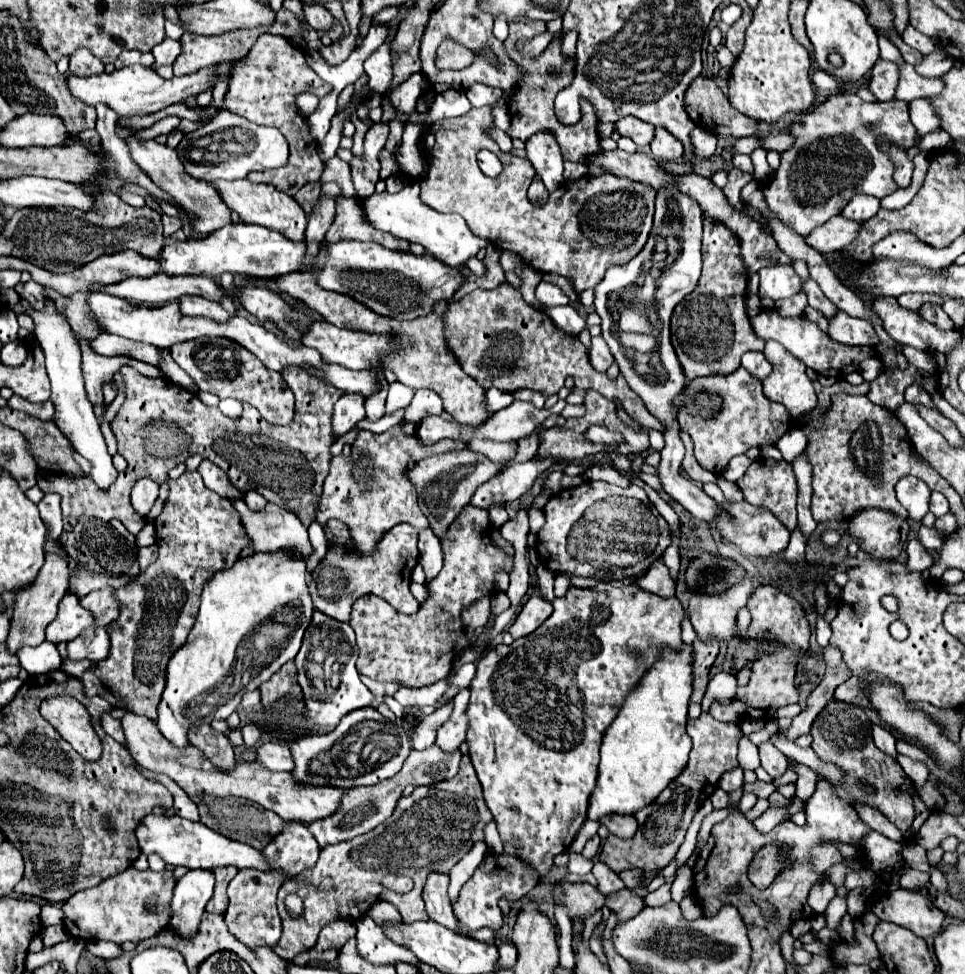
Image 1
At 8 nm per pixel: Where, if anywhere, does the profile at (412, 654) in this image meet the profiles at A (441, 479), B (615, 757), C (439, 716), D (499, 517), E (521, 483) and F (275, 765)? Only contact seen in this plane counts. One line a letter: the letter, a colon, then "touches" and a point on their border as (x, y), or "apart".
A: touches (454, 519)
B: apart
C: apart
D: touches (489, 519)
E: touches (478, 506)
F: apart

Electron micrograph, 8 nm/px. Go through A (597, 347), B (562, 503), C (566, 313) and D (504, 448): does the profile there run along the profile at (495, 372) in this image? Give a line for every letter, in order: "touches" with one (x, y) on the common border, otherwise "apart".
A: touches (593, 366)
B: apart
C: touches (556, 325)
D: apart

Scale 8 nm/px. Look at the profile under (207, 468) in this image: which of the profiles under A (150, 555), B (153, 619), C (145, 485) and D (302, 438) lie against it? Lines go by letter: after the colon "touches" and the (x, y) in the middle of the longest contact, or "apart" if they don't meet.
A: apart
B: touches (209, 488)
C: apart
D: touches (226, 474)

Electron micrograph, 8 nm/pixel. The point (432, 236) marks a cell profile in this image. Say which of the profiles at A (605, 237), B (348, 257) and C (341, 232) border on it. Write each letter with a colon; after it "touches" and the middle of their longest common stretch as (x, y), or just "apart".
A: touches (450, 212)
B: touches (441, 260)
C: touches (377, 227)

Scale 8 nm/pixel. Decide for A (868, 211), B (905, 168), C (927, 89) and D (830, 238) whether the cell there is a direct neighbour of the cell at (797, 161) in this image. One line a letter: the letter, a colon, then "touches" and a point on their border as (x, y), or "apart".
A: touches (857, 194)
B: touches (886, 153)
C: touches (901, 99)
D: touches (823, 224)

